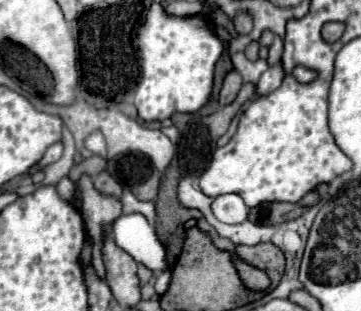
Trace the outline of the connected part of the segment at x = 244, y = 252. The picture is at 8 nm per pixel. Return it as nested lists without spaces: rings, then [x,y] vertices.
[[[263,242],[263,244],[255,244],[255,246],[237,246],[237,250],[239,250],[241,258],[251,260],[259,268],[267,268],[265,272],[271,278],[269,290],[273,290],[277,286],[277,282],[281,280],[281,274],[285,270],[283,252],[271,242]]]

